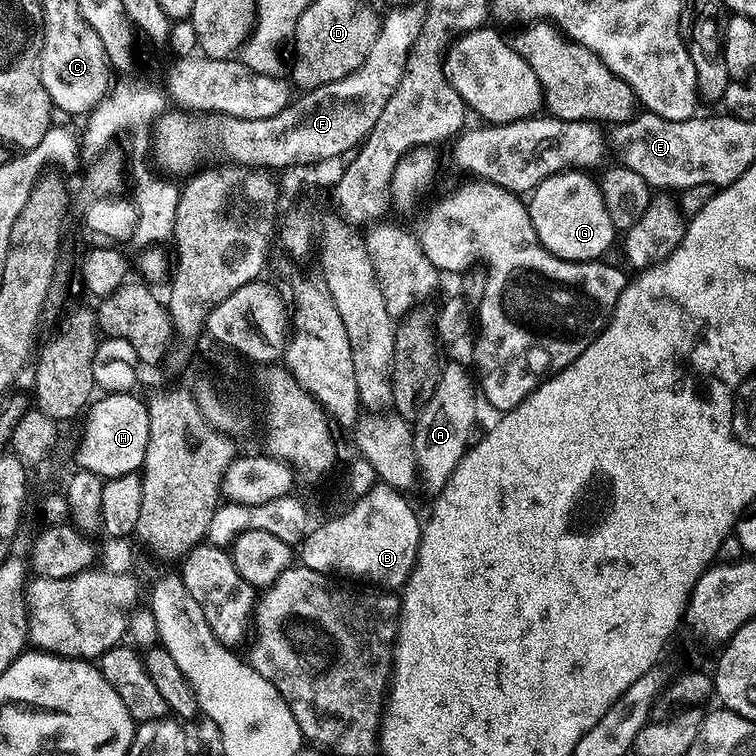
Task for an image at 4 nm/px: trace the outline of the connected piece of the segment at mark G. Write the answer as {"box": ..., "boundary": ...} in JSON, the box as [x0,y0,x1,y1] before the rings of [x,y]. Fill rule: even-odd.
{"box":[527,170,618,260],"boundary":[[[584,170],[559,172],[546,182],[542,182],[532,189],[530,199],[527,201],[530,222],[534,222],[534,230],[542,242],[542,246],[550,254],[554,254],[563,260],[600,260],[603,252],[612,244],[612,239],[617,239],[618,231],[607,212],[604,194],[599,183],[591,180],[589,173]]]}

